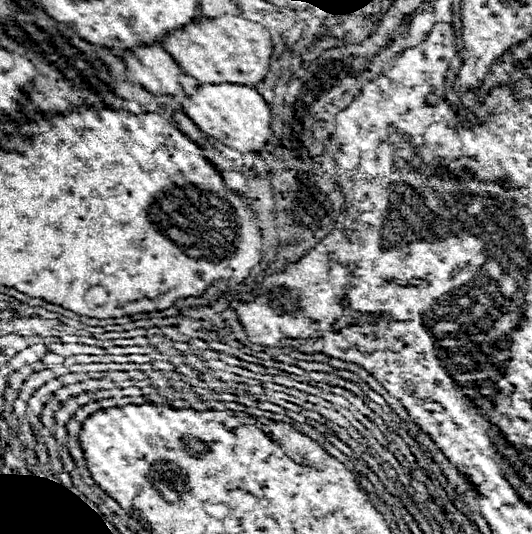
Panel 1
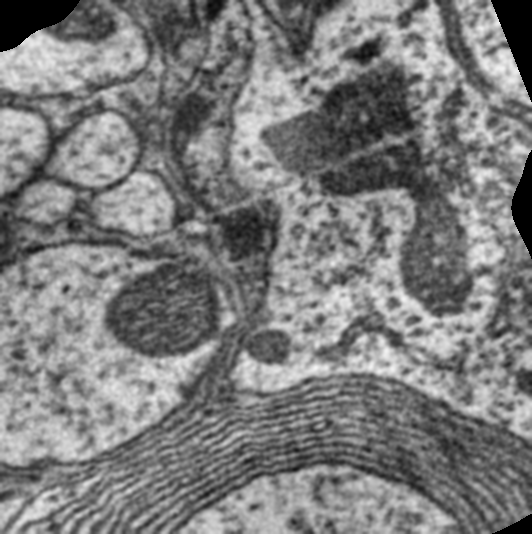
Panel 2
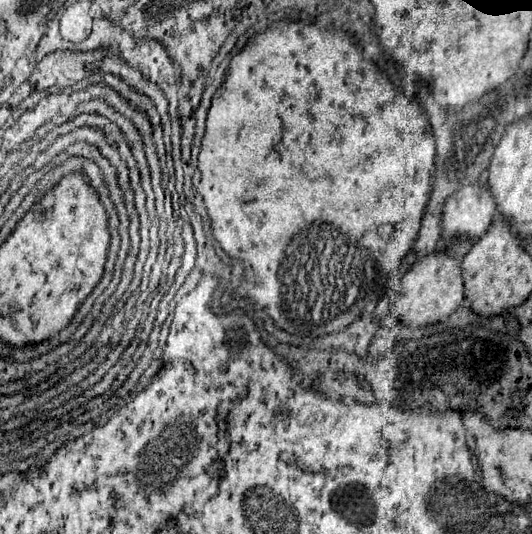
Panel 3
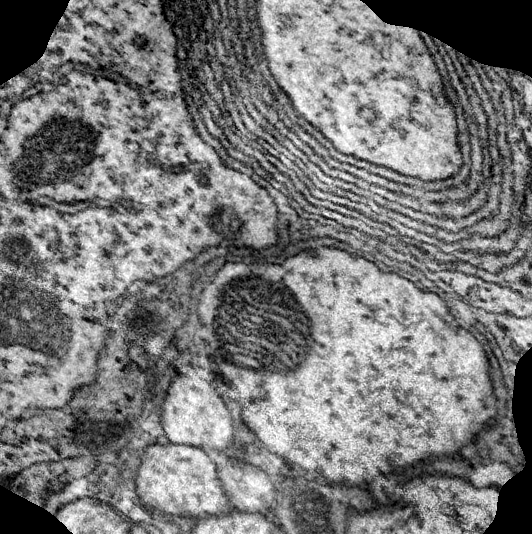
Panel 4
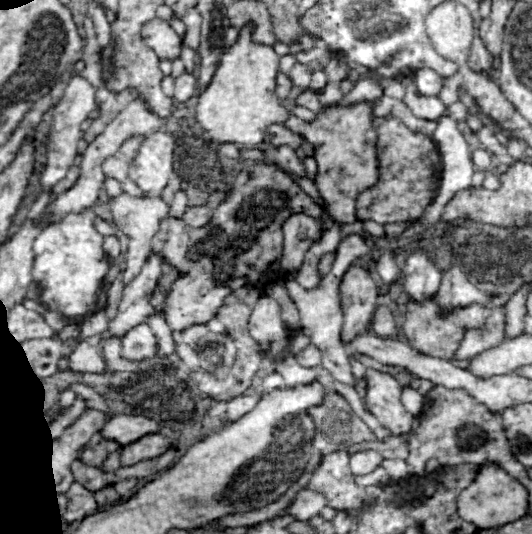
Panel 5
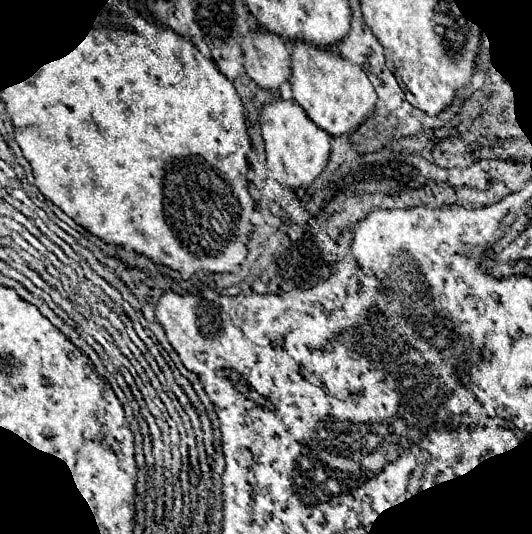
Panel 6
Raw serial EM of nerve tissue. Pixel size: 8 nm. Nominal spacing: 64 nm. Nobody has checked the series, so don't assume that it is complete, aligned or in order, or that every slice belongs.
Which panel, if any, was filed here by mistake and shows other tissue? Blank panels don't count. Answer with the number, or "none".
5

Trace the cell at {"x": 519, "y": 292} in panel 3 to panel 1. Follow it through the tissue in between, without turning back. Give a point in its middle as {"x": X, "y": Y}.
{"x": 228, "y": 49}

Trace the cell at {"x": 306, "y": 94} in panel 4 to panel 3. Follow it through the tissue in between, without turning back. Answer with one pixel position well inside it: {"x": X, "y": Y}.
{"x": 56, "y": 256}

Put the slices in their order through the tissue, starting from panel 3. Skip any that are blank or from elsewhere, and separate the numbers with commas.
3, 4, 2, 6, 1

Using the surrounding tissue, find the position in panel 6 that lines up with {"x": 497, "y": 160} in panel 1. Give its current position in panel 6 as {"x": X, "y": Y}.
{"x": 462, "y": 349}

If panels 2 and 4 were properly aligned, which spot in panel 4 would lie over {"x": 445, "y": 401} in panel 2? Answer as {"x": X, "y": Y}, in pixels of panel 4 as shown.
{"x": 162, "y": 55}

